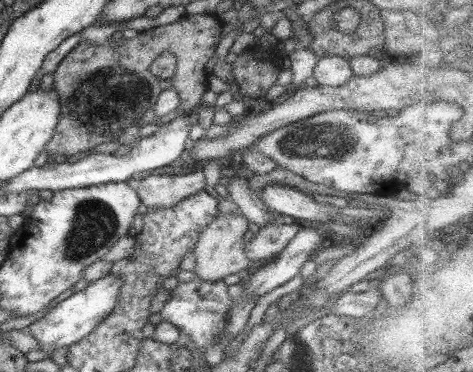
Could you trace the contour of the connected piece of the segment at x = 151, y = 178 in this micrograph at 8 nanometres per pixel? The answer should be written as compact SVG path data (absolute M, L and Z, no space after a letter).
M200 168L178 175L147 173L138 176L133 181L133 186L141 204L146 208L171 208L179 200L205 188L205 178Z

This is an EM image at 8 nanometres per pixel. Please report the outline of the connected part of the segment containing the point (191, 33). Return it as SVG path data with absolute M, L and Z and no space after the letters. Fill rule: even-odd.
M191 14L183 15L170 24L152 27L143 30L133 38L113 39L106 38L103 42L88 42L81 39L62 59L52 72L52 88L59 96L59 119L54 133L45 144L47 161L62 163L65 160L85 155L89 148L103 142L118 142L123 149L128 149L139 143L139 128L145 124L165 125L171 120L182 116L201 103L201 95L207 90L207 78L204 66L207 64L215 46L221 36L221 21L215 15ZM161 52L170 52L175 56L176 65L172 76L168 79L159 79L151 74L149 65ZM173 88L179 95L179 106L158 120L153 114L155 99L161 90Z

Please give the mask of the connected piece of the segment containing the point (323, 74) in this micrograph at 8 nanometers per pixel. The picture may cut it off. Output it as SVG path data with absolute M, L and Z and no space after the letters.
M339 56L318 57L312 69L317 84L323 86L341 86L353 77L348 60Z

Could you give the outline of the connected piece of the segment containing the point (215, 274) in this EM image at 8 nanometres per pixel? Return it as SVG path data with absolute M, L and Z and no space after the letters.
M217 212L213 216L211 222L200 232L192 250L195 259L192 273L195 274L197 281L213 282L235 273L244 275L253 268L251 260L243 252L243 234L248 230L248 222L249 220L241 212L237 214Z

